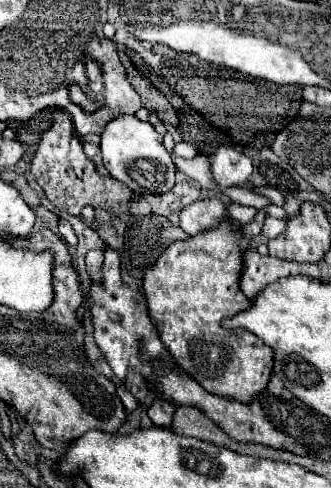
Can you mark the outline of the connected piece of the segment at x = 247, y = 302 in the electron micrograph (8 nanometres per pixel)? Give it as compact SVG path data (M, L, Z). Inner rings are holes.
M224 220L216 224L216 228L202 230L200 234L172 242L156 260L156 264L146 272L142 290L146 294L148 312L154 320L162 342L170 350L174 362L178 368L184 368L184 372L190 374L204 390L220 396L228 396L240 402L250 402L254 394L262 392L270 380L272 366L274 366L274 352L270 346L266 346L258 336L244 328L226 330L222 326L222 320L236 316L238 312L244 312L252 306L252 300L246 298L240 290L240 274L244 270L244 232L240 226L232 224L230 220ZM214 334L230 334L224 342L214 344Z

